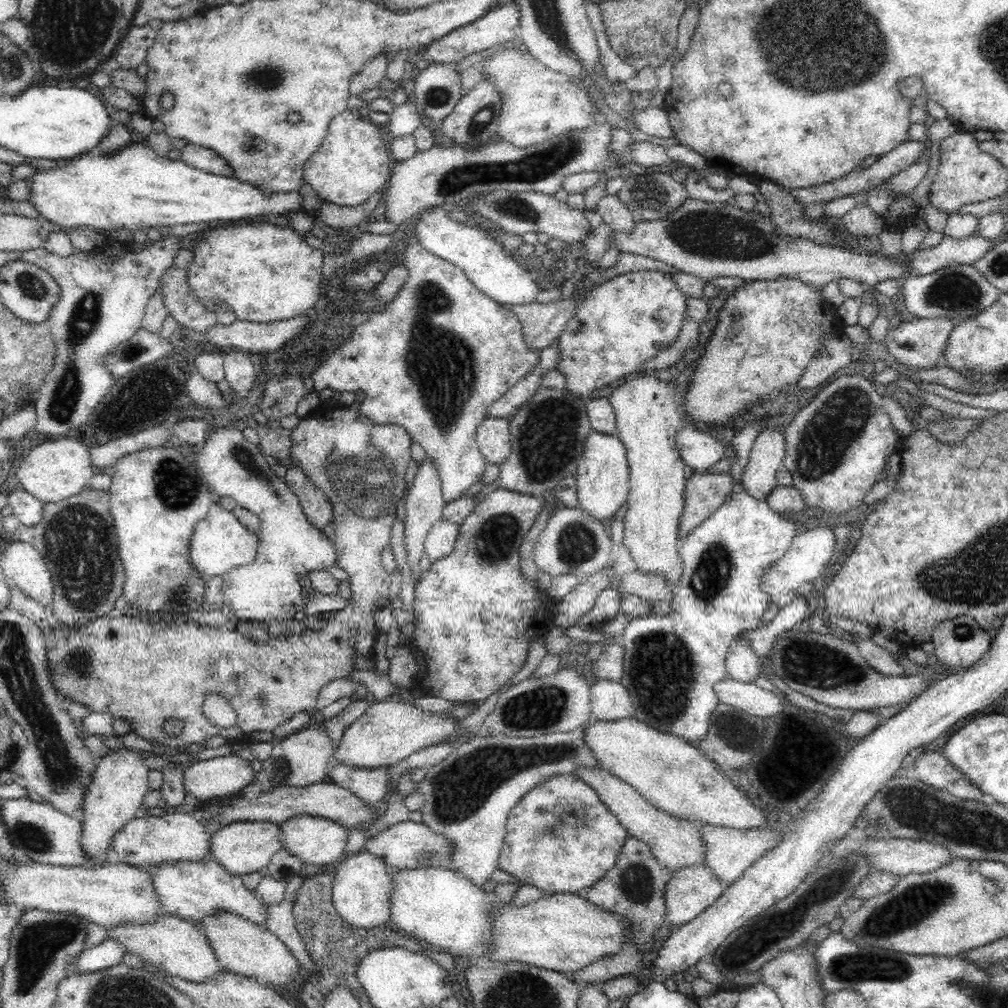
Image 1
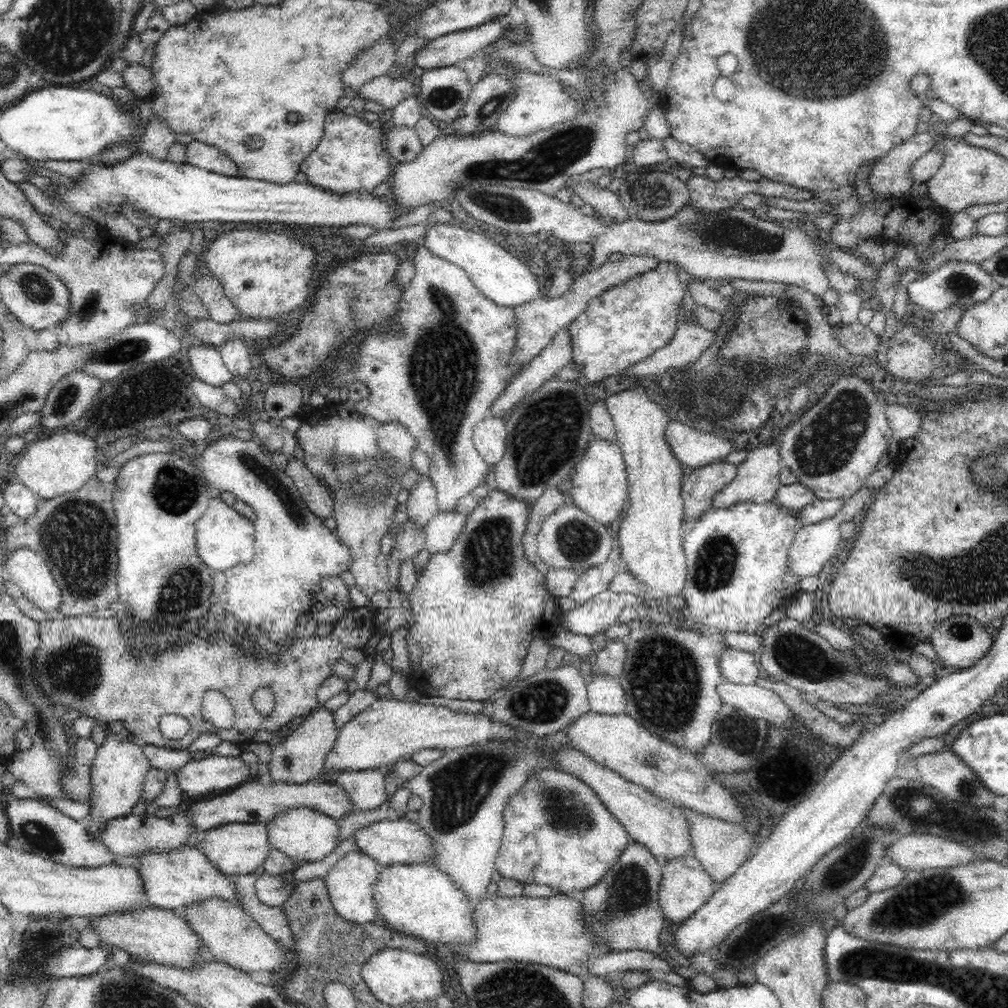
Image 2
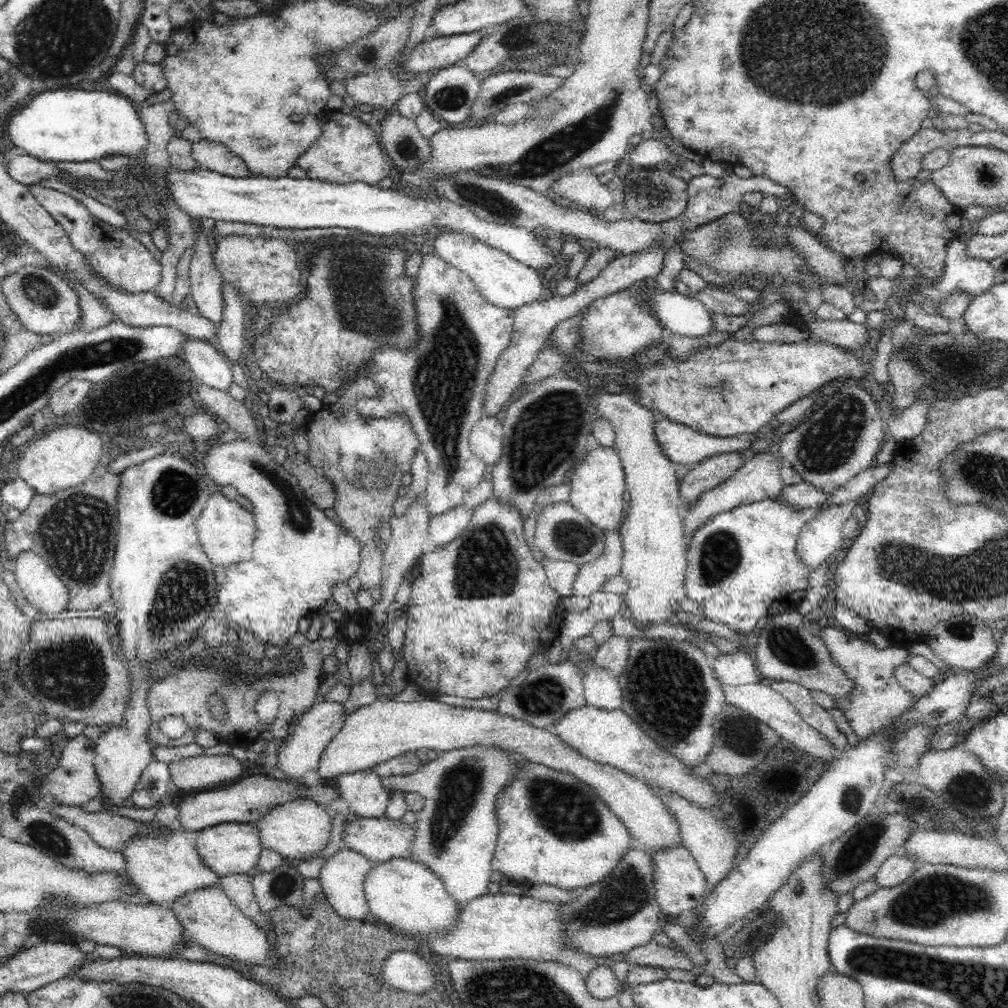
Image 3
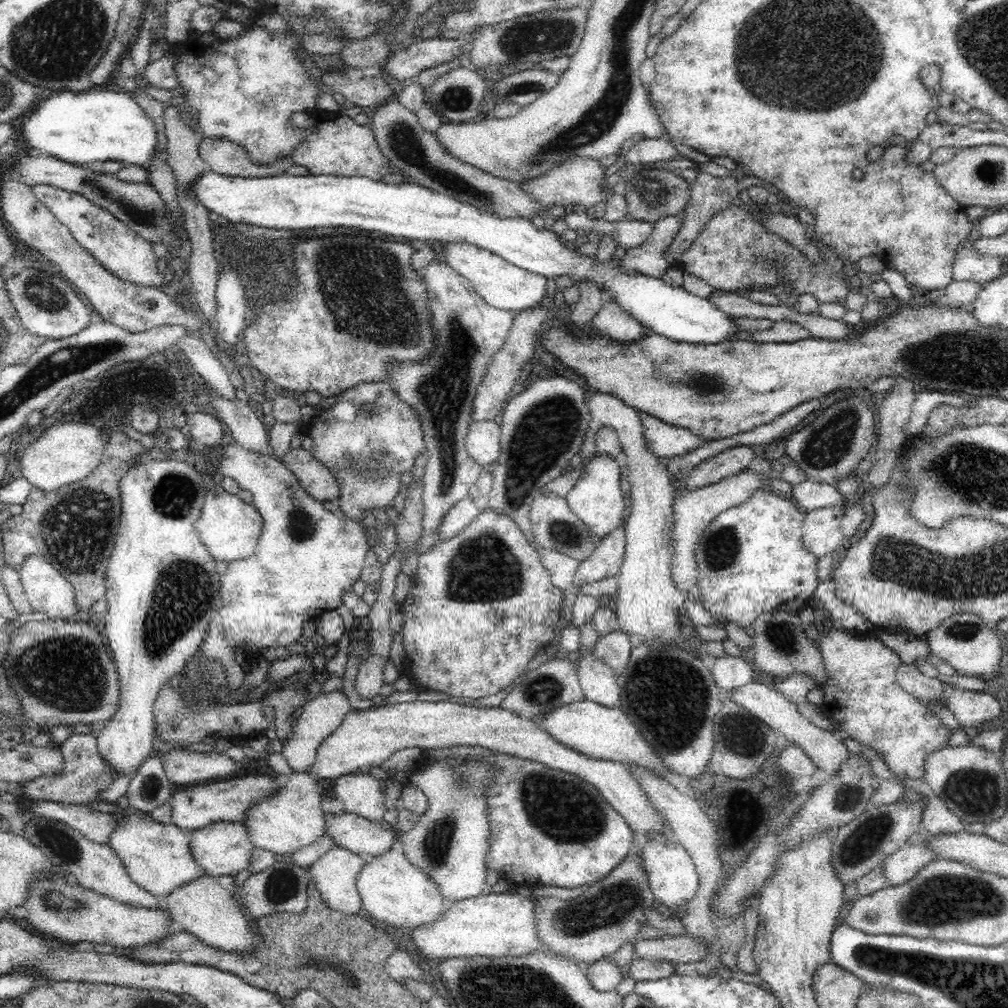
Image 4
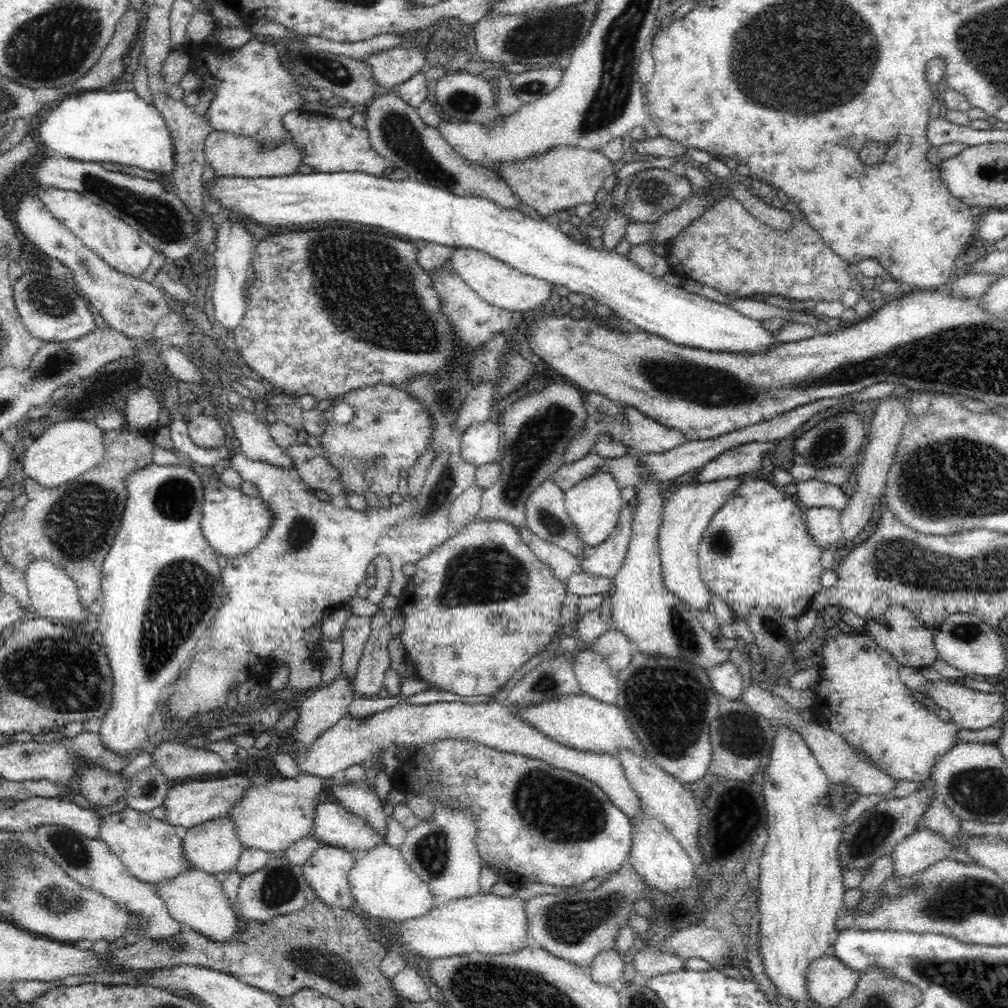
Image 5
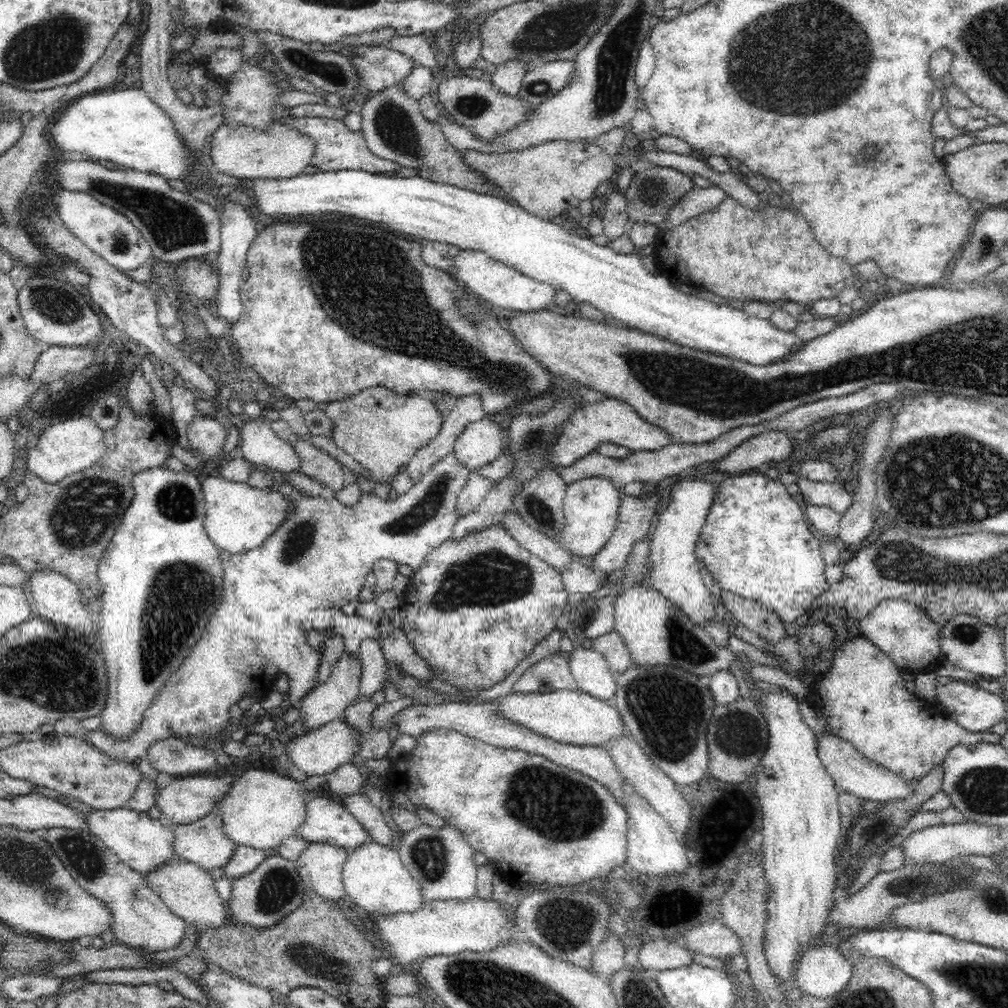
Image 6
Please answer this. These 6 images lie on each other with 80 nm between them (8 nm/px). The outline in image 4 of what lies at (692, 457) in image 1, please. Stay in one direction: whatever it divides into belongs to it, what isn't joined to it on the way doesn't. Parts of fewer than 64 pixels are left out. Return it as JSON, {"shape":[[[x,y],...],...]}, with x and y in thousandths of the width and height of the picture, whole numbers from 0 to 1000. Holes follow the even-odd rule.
{"shape":[[[635,409],[635,413],[639,419],[639,435],[642,438],[642,443],[657,455],[680,453],[691,444],[706,438],[712,438],[712,436],[694,435],[681,425],[663,422],[654,415],[641,410]]]}

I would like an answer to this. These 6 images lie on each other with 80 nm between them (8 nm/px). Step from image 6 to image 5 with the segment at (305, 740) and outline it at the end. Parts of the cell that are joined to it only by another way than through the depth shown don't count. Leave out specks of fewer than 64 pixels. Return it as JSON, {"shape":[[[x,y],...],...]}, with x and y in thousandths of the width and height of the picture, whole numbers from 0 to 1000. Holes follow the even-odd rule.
{"shape":[[[433,696],[423,699],[399,697],[363,712],[351,712],[345,708],[310,737],[302,750],[296,754],[296,761],[298,766],[319,774],[333,773],[343,762],[358,760],[363,754],[369,755],[371,750],[374,750],[373,756],[379,759],[379,750],[389,739],[416,742],[422,738],[444,733],[466,734],[498,746],[534,753],[550,762],[577,770],[597,783],[599,789],[623,811],[625,815],[642,805],[633,787],[621,773],[621,767],[613,751],[574,745],[554,738],[516,712],[510,704],[496,700],[494,697]]]}

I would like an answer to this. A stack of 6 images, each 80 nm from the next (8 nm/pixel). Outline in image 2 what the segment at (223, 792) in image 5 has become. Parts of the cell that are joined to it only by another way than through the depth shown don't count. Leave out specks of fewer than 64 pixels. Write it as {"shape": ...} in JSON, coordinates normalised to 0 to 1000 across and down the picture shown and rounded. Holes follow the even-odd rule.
{"shape":[[[246,775],[230,785],[188,799],[185,809],[189,812],[196,826],[200,827],[223,817],[267,816],[274,809],[297,802],[310,803],[334,815],[355,805],[344,786],[333,778],[308,775],[299,779],[286,777],[258,779],[256,775]]]}

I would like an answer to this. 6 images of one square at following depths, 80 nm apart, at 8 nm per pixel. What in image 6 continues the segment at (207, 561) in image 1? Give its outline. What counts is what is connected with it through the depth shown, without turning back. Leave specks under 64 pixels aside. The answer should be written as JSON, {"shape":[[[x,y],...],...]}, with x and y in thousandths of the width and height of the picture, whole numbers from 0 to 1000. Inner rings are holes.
{"shape":[[[207,471],[199,478],[202,491],[204,531],[216,546],[227,548],[231,554],[258,542],[282,518],[284,499],[282,491],[266,485],[250,485],[246,479],[228,478],[219,472]]]}

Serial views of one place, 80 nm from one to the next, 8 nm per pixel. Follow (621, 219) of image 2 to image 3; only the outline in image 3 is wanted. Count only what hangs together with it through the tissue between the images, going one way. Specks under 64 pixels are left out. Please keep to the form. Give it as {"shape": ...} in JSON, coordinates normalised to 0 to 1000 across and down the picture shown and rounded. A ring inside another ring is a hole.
{"shape":[[[586,167],[556,177],[548,185],[548,189],[552,193],[552,198],[560,194],[567,200],[573,200],[576,205],[581,204],[592,213],[599,212],[611,201],[607,189],[595,183]]]}

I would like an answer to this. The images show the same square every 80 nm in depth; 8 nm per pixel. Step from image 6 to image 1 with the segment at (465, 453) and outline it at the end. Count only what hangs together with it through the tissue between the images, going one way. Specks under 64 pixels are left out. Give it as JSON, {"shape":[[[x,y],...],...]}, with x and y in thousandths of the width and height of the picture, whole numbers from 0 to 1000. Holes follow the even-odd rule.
{"shape":[[[482,414],[473,426],[473,441],[481,456],[498,460],[508,448],[505,415]]]}

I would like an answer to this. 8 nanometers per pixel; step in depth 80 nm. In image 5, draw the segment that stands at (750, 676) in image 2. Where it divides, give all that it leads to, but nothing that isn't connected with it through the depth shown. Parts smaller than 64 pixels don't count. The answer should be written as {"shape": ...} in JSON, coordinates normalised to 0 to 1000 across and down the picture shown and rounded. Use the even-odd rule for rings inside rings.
{"shape":[[[722,655],[713,661],[706,662],[702,667],[706,681],[712,689],[712,694],[733,696],[738,679],[733,661]]]}

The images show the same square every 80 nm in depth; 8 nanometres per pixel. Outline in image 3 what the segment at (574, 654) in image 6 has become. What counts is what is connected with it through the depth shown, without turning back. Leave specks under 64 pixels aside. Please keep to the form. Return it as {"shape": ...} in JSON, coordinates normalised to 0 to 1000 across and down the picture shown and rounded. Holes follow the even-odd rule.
{"shape":[[[587,655],[582,658],[577,671],[582,699],[601,706],[617,702],[617,685],[611,671],[590,661]]]}

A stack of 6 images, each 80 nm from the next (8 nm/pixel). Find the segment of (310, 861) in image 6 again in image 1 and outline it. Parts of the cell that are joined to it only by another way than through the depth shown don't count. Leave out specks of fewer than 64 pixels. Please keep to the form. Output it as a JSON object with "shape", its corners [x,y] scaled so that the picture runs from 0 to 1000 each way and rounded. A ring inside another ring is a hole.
{"shape":[[[360,842],[352,848],[344,849],[332,860],[332,872],[329,880],[330,897],[336,909],[345,917],[355,921],[373,921],[383,919],[389,914],[387,899],[390,884],[391,861],[378,851]]]}

